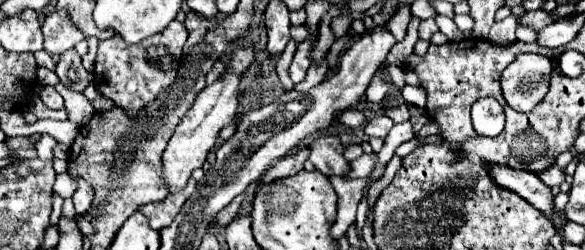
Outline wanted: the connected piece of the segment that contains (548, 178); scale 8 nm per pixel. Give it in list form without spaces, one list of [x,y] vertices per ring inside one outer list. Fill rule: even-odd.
[[[553,163],[547,171],[541,171],[539,173],[539,179],[545,183],[545,185],[549,185],[549,187],[553,187],[553,185],[561,185],[563,183],[563,169],[557,165],[557,163]]]

